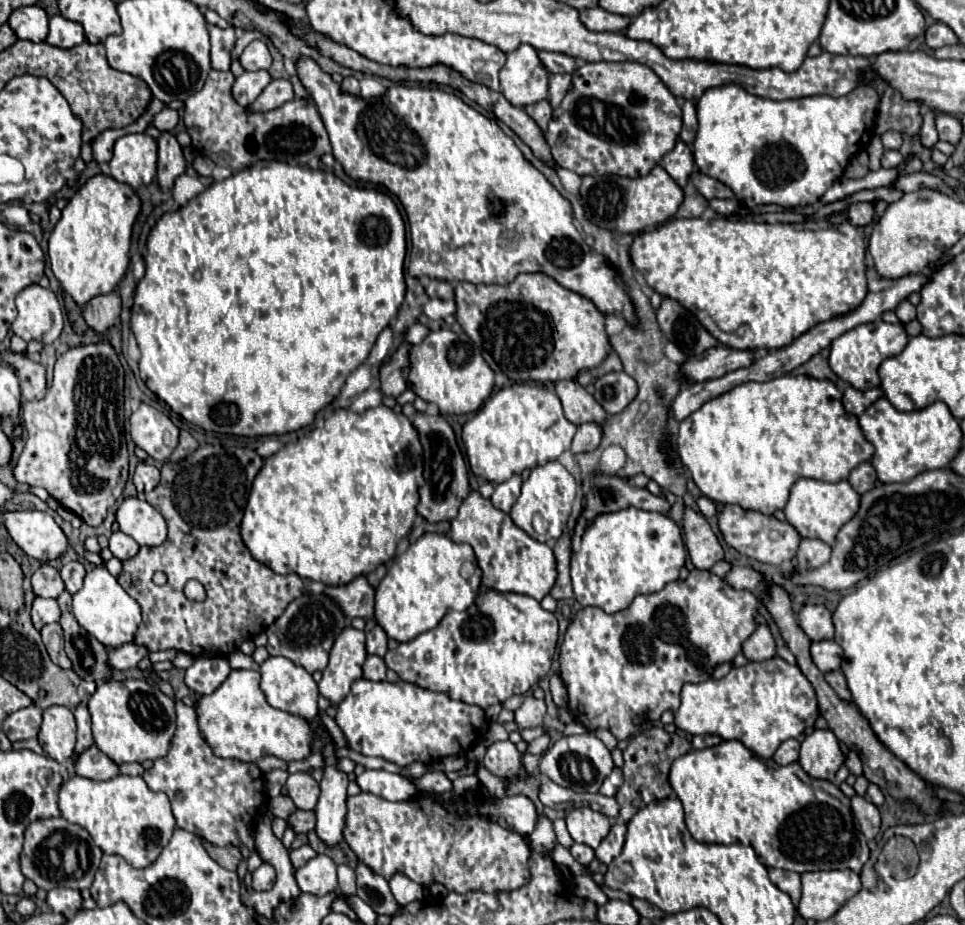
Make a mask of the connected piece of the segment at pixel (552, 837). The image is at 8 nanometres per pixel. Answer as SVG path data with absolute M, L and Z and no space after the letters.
M538 816L536 830L528 836L528 840L530 840L530 848L542 856L550 856L550 850L558 844L552 822L546 816Z

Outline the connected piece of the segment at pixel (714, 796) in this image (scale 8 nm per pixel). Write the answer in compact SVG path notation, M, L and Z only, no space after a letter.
M730 740L712 748L690 750L688 754L676 758L668 780L684 806L686 826L698 842L750 844L766 868L782 868L798 874L818 870L862 872L866 850L862 850L862 832L852 816L850 799L831 782L812 780L798 762L778 766L774 760L760 760L742 742Z

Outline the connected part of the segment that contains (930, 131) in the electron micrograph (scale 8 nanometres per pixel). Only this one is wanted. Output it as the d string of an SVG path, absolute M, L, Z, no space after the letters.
M926 106L924 110L926 110L926 112L924 112L924 122L922 122L922 130L920 130L920 142L922 142L926 148L930 148L930 146L938 140L938 132L936 132L936 126L934 126L936 112L934 112L930 106Z

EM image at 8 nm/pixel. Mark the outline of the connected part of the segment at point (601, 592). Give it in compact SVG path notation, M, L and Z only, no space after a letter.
M638 508L598 514L586 528L580 550L572 552L570 576L574 598L582 606L598 606L606 614L624 610L636 594L660 592L668 582L678 580L686 560L680 528L664 514Z

